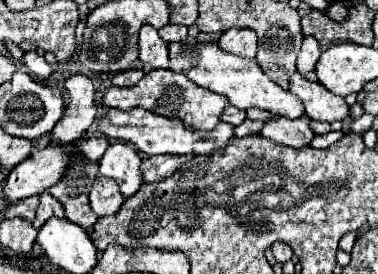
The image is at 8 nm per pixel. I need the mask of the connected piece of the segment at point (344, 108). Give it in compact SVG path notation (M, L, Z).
M296 72L290 78L290 92L302 100L304 112L312 120L334 122L348 116L348 104L344 102L342 96L336 96L330 90L324 90L320 82L306 80L300 72Z

